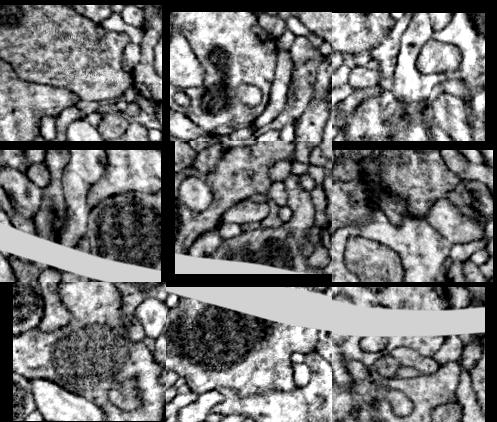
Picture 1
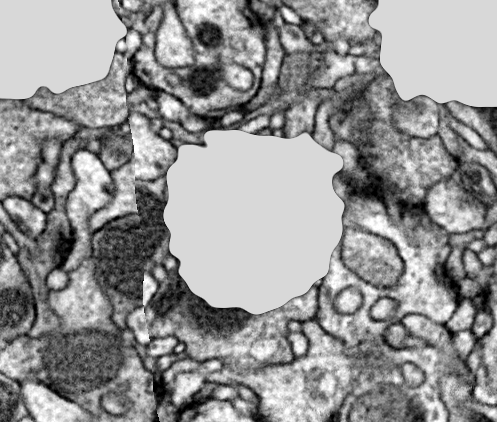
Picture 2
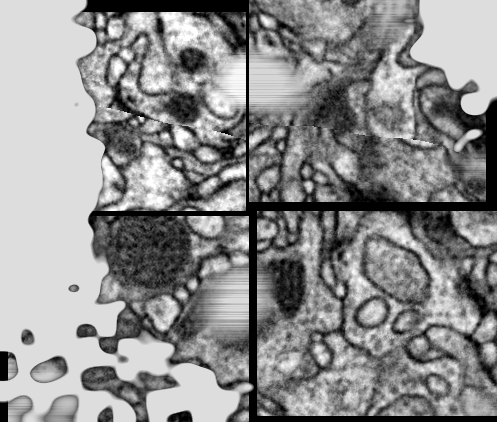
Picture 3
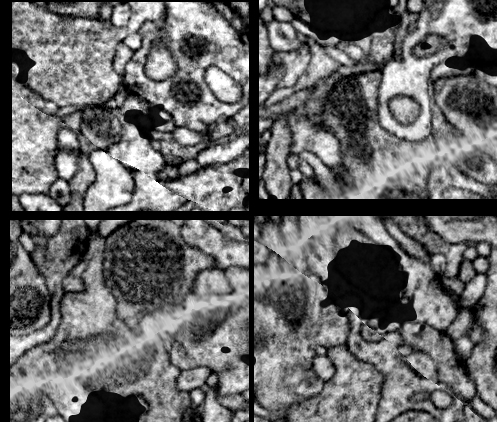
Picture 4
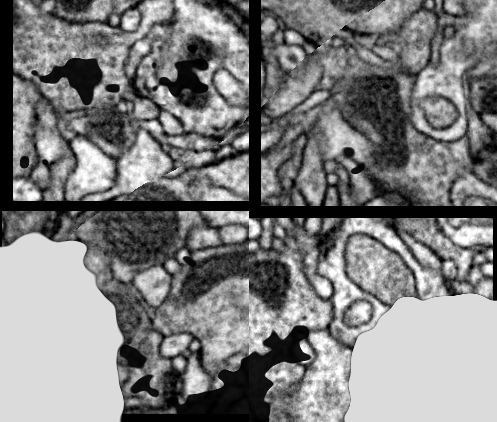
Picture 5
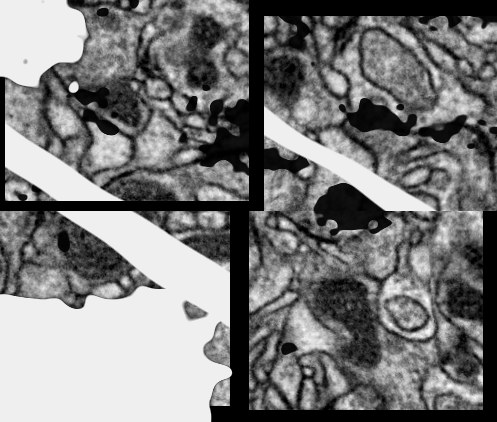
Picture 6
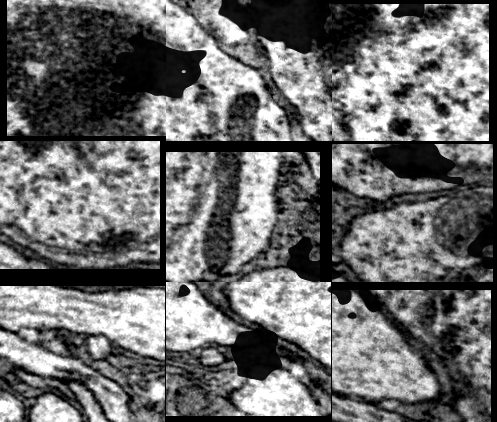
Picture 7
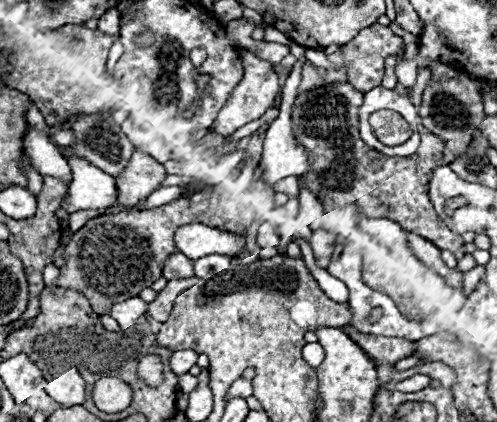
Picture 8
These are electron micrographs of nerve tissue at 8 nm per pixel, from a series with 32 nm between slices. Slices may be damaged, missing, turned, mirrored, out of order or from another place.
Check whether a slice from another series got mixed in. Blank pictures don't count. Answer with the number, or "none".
7

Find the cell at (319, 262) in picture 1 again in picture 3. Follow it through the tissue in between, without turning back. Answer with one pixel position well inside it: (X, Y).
(327, 272)

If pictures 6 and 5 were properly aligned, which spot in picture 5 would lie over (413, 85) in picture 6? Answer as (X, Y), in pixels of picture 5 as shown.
(397, 288)

